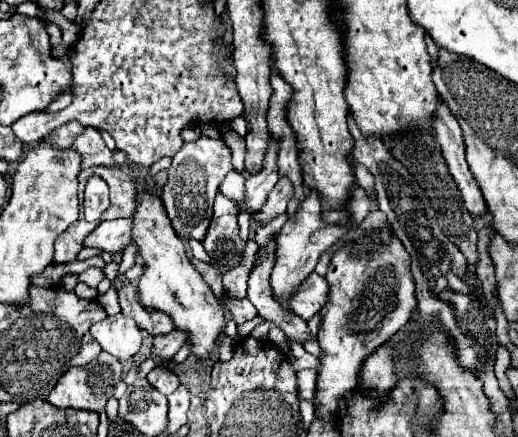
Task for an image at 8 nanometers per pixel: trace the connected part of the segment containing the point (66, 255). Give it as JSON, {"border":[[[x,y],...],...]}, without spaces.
{"border":[[[80,209],[79,221],[77,221],[77,223],[73,223],[73,225],[71,225],[65,233],[61,233],[61,237],[57,237],[57,241],[55,241],[55,261],[57,261],[57,263],[69,263],[69,261],[75,261],[77,253],[83,249],[83,239],[85,239],[85,237],[87,237],[95,227],[97,227],[97,221],[91,221],[91,223],[89,223],[89,221],[85,221]]]}

